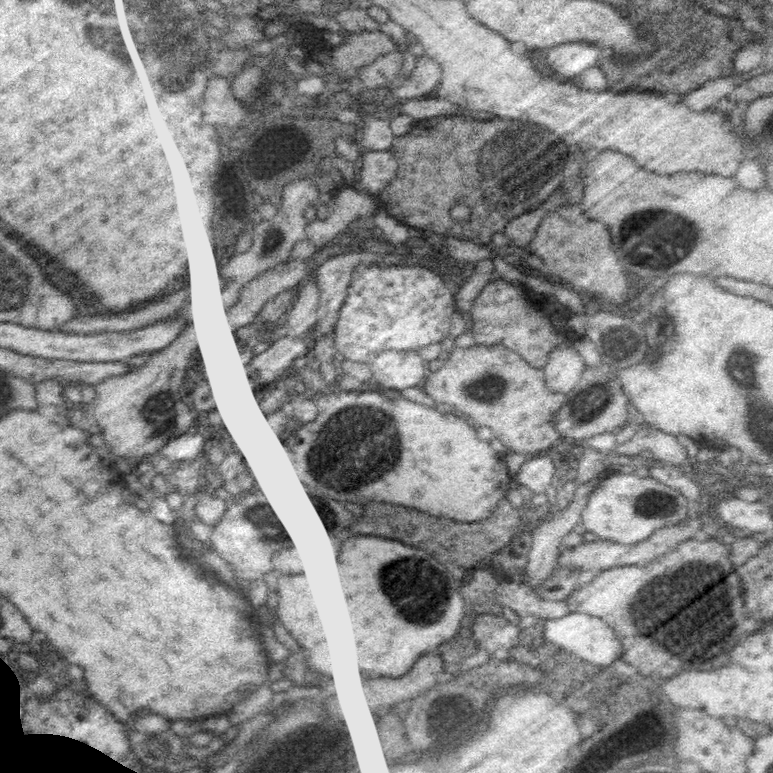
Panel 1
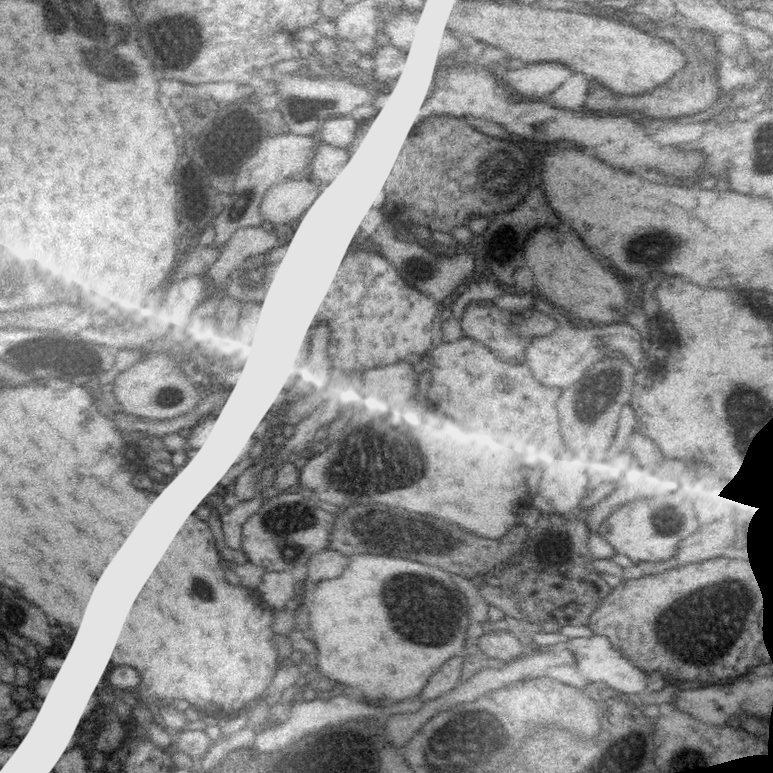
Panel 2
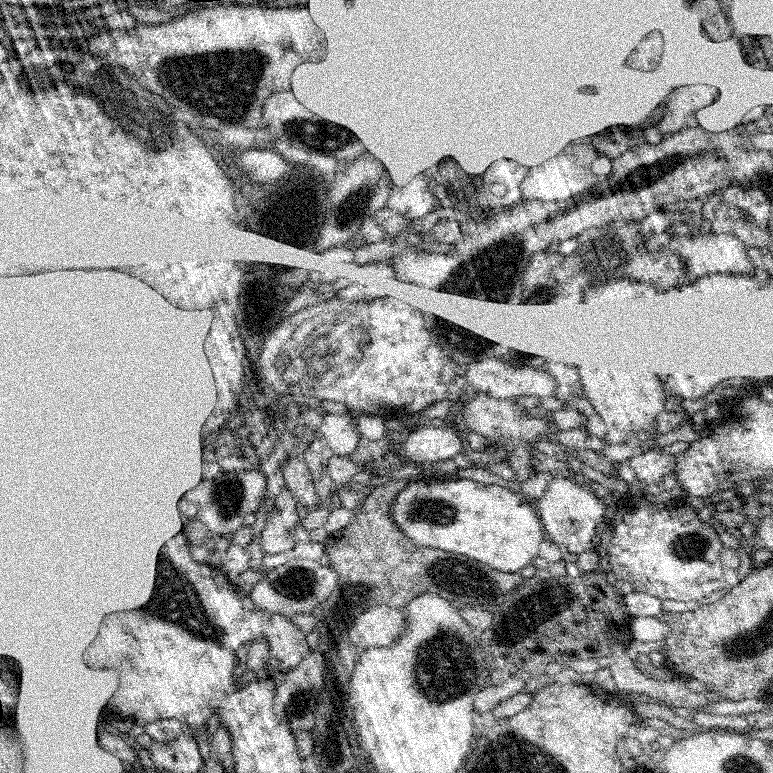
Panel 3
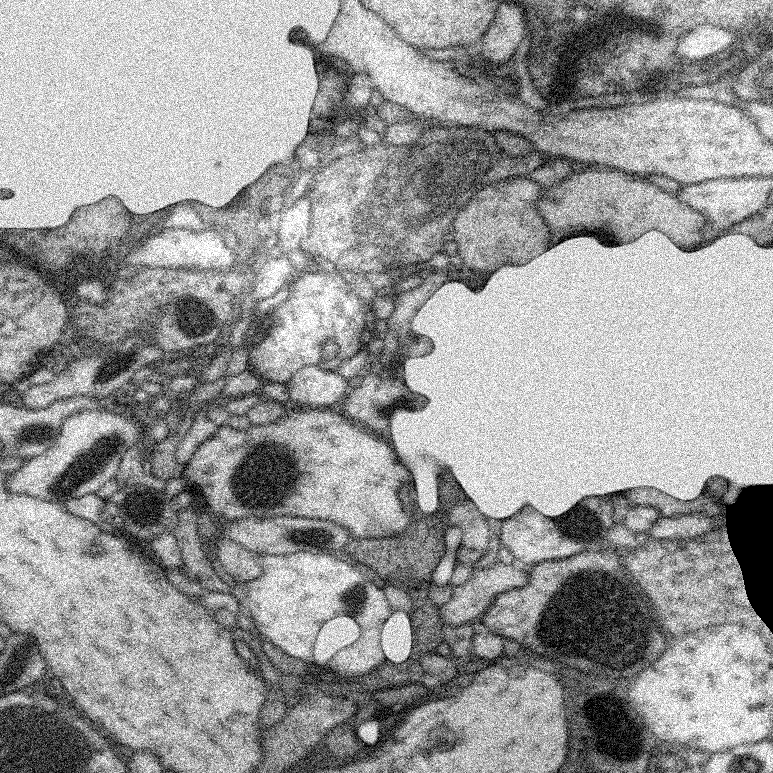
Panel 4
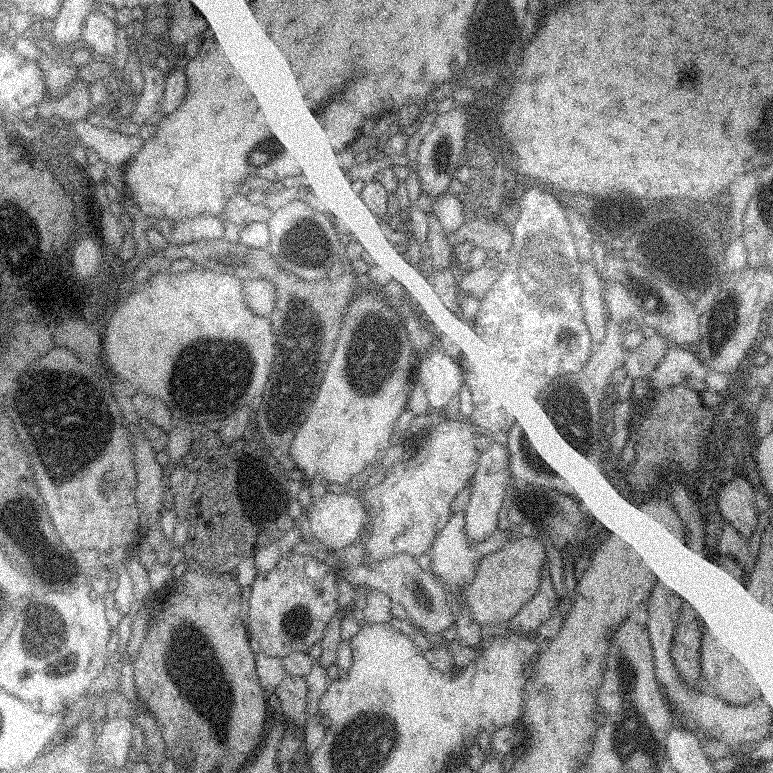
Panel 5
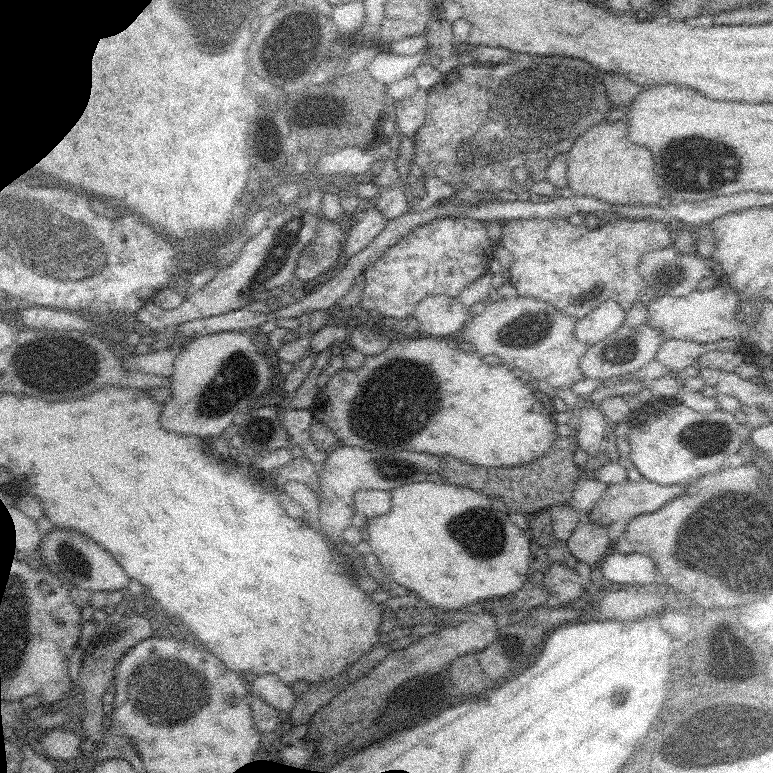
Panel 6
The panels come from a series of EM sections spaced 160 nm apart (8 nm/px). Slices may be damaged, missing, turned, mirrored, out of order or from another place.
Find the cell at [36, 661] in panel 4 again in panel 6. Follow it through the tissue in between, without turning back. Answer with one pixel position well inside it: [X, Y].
[100, 655]

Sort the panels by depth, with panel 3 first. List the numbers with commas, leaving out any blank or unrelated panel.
3, 5, 2, 1, 6, 4

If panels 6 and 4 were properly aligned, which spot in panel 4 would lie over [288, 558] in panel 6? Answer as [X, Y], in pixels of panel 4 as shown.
[161, 624]

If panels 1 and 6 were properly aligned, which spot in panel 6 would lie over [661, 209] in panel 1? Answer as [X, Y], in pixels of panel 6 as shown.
[695, 135]

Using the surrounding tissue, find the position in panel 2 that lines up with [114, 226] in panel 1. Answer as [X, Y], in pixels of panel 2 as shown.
[99, 210]

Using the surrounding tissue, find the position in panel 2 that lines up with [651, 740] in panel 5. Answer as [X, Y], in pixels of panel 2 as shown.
[738, 142]

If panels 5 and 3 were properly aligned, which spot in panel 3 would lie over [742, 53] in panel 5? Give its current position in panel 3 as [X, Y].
[89, 154]

